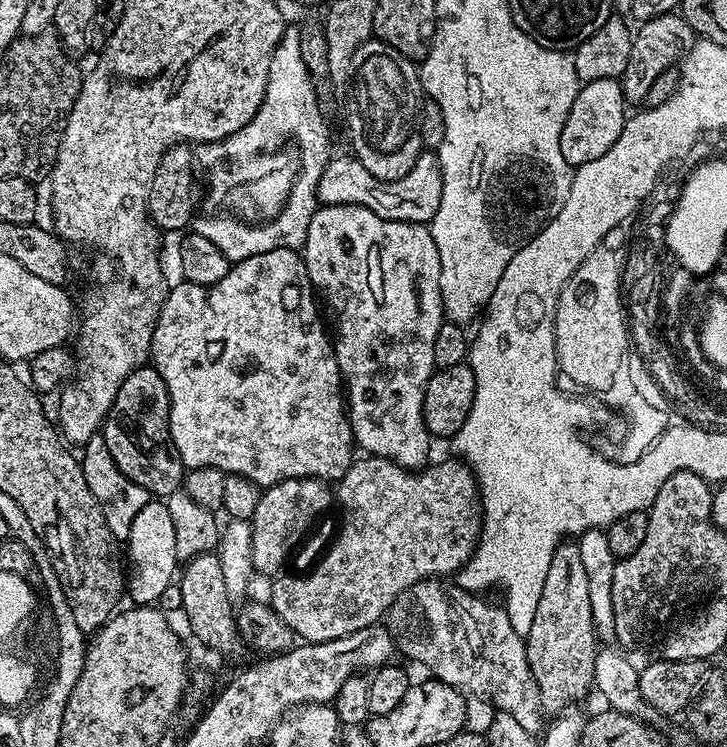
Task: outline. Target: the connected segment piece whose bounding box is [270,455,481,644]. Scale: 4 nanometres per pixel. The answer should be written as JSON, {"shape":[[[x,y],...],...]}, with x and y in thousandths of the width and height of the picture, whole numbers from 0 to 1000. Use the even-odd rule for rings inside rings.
{"shape":[[[502,609],[499,614],[486,614],[484,622],[479,625],[479,633],[465,645],[465,669],[466,673],[468,669],[473,673],[473,703],[469,704],[468,714],[464,715],[462,724],[457,728],[457,735],[442,747],[440,756],[425,771],[387,770],[373,778],[373,782],[376,780],[374,799],[371,799],[374,814],[385,823],[388,833],[393,833],[393,838],[399,838],[403,849],[411,853],[414,858],[426,862],[454,859],[455,855],[470,854],[473,850],[484,849],[490,843],[498,843],[499,839],[509,839],[512,835],[519,834],[530,823],[538,809],[554,793],[558,793],[564,784],[569,784],[578,776],[590,774],[616,774],[633,764],[652,742],[660,723],[660,657],[656,653],[653,635],[640,621],[637,614],[611,616],[607,621],[594,618],[576,629],[554,627],[524,610]]]}

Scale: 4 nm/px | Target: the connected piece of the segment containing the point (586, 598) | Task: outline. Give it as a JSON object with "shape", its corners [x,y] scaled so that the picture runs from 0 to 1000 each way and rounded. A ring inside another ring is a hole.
{"shape":[[[772,726],[757,751],[746,798],[736,813],[735,833],[730,834],[726,851],[721,853],[724,881],[740,913],[743,945],[750,954],[769,956],[785,949],[791,944],[787,941],[801,936],[809,921],[812,926],[817,916],[823,871],[818,847],[812,817],[812,788],[806,762],[801,759],[798,730],[792,726]]]}

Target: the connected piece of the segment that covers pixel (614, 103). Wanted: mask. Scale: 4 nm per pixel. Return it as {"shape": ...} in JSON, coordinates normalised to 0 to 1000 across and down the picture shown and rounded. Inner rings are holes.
{"shape":[[[851,106],[818,107],[803,112],[790,131],[790,142],[784,142],[784,153],[779,153],[779,169],[773,169],[773,212],[788,222],[828,212],[828,206],[834,206],[834,201],[850,190],[850,179],[856,179],[861,159],[858,145],[858,114]]]}

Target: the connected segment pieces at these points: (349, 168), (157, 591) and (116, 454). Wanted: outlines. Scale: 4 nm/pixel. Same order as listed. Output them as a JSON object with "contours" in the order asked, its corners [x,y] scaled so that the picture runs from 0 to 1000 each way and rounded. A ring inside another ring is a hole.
{"contours":[[[[579,202],[575,217],[558,233],[546,241],[521,241],[498,222],[488,207],[464,207],[455,213],[443,229],[442,242],[435,252],[435,265],[442,274],[491,273],[503,281],[514,281],[528,295],[546,295],[560,300],[587,301],[602,286],[608,270],[608,228],[605,212],[598,202]]],[[[209,667],[190,685],[180,704],[173,732],[184,760],[173,774],[173,795],[186,810],[206,811],[216,807],[228,786],[239,779],[248,751],[241,735],[239,697],[227,671]]],[[[208,490],[187,493],[168,511],[154,539],[154,548],[149,552],[149,560],[140,569],[146,602],[151,602],[157,618],[162,618],[162,629],[168,629],[168,635],[173,635],[173,640],[179,640],[215,667],[230,667],[235,659],[249,657],[256,631],[234,581],[235,542],[228,511],[223,511],[223,501],[217,501],[217,495]]]]}

